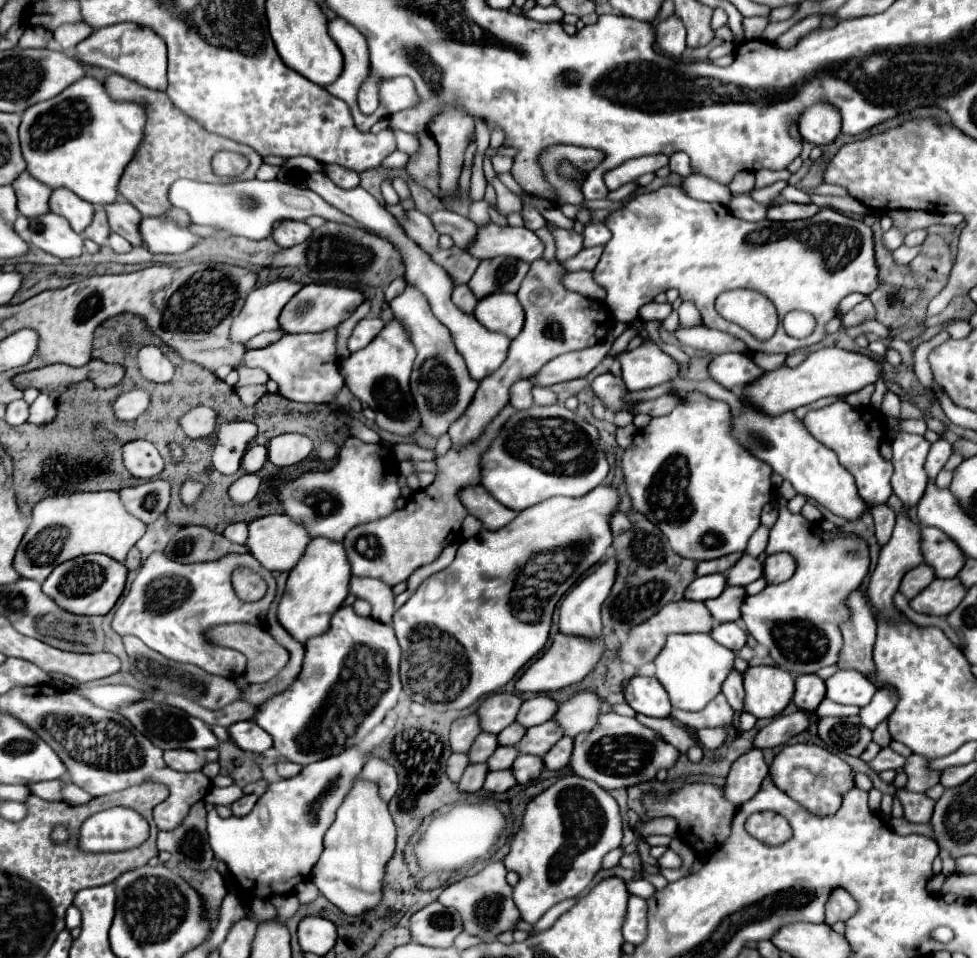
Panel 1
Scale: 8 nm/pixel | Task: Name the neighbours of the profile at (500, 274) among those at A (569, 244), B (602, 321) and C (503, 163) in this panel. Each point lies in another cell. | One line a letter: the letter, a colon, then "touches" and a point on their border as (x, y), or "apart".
A: apart
B: touches (523, 278)
C: apart

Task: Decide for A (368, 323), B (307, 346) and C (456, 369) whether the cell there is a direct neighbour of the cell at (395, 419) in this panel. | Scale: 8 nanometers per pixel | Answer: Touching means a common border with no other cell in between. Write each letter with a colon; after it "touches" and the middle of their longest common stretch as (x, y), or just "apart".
A: touches (370, 341)
B: touches (341, 373)
C: touches (412, 369)

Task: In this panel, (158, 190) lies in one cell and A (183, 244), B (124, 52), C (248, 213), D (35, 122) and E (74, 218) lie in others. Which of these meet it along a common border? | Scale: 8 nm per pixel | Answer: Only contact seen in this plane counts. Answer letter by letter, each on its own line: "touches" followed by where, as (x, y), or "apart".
A: touches (158, 216)
B: touches (137, 82)
C: touches (189, 179)
D: touches (144, 129)
E: apart

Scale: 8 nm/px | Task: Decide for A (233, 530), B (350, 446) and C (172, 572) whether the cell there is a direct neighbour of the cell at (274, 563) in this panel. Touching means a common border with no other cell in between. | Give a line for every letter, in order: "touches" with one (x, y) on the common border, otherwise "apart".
A: touches (248, 533)
B: touches (299, 523)
C: touches (259, 562)

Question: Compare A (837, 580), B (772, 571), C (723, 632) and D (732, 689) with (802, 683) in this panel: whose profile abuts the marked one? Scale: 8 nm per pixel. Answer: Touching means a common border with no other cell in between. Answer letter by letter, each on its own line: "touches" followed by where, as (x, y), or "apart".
A: touches (805, 674)
B: apart
C: apart
D: apart

